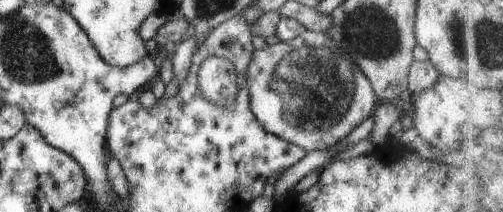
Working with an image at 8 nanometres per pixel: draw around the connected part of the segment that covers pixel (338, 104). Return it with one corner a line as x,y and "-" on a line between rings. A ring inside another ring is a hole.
307,30
291,42
269,45
255,51
247,74
250,108
267,133
288,141
307,153
325,150
342,141
358,125
374,114
378,100
370,81
350,53
335,45
324,32

